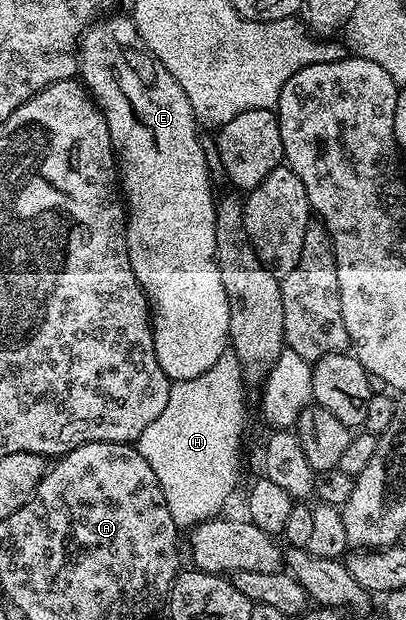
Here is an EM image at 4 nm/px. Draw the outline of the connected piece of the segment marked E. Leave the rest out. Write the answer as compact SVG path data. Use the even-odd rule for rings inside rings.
M131 16L107 17L89 25L80 39L78 77L100 106L110 131L126 202L128 262L148 296L156 358L169 382L198 379L229 348L230 331L230 303L226 303L226 287L222 287L214 251L217 198L212 197L208 157L196 134L197 119L174 75L144 46Z

